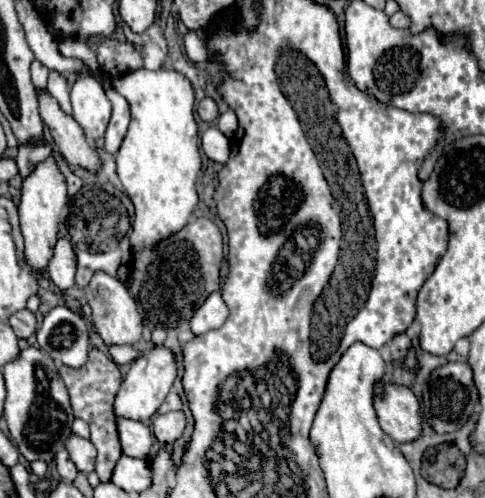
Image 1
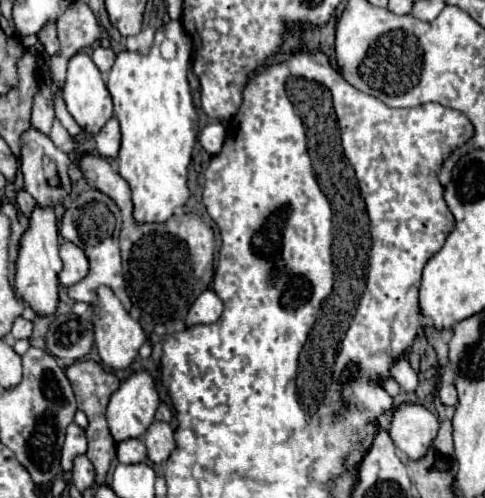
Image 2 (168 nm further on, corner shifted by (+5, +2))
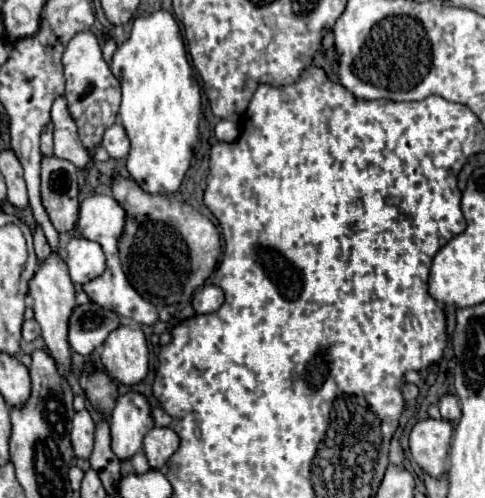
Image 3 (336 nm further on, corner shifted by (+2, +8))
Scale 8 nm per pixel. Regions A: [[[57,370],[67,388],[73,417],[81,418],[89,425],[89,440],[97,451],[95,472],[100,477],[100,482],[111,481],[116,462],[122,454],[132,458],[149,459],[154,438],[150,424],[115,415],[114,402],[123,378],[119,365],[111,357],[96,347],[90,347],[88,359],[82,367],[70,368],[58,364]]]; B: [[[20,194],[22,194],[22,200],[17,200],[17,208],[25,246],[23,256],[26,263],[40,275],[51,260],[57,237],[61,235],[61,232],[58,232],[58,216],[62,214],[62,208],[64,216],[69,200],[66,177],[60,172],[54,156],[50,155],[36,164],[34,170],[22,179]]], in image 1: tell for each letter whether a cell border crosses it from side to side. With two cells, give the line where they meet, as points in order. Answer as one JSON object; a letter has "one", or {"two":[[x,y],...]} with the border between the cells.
{"A":{"two":[[117,417],[115,425],[120,449],[123,453]]},"B":"one"}

